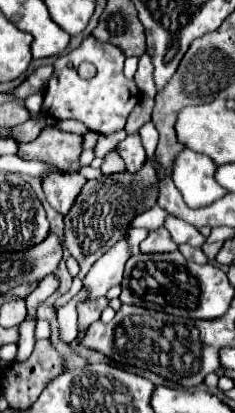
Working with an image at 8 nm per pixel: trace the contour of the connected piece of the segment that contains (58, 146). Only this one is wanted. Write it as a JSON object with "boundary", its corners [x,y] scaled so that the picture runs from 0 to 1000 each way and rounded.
{"boundary":[[[200,305],[140,344],[89,349],[81,363],[89,363],[89,383],[183,387],[268,412],[302,412],[302,407],[328,407],[328,392],[336,392],[345,329]]]}

